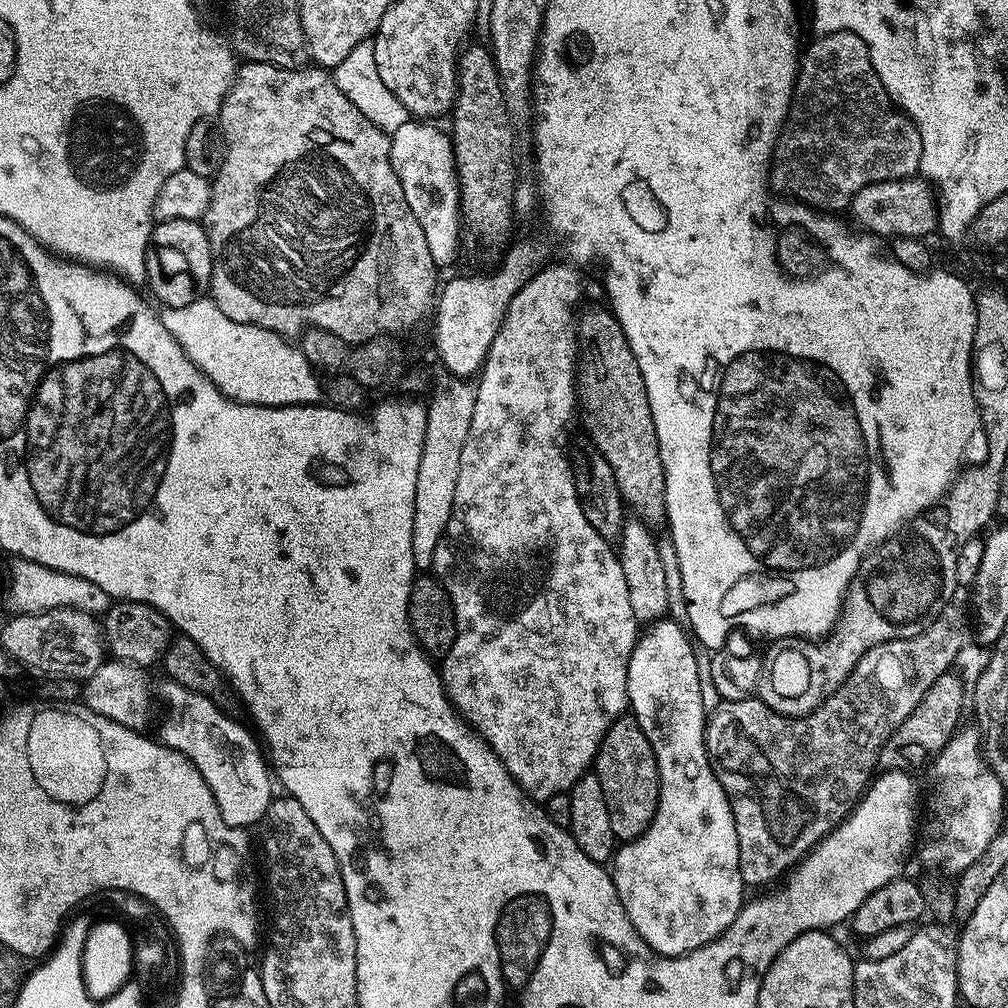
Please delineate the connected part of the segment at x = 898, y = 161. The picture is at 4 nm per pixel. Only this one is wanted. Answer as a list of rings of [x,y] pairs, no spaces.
[[[831,33],[829,36],[819,35],[813,39],[812,45],[803,49],[799,65],[796,69],[796,84],[792,87],[792,100],[788,104],[788,113],[784,119],[784,125],[780,131],[780,137],[776,139],[776,145],[772,151],[772,162],[768,165],[768,182],[773,193],[787,198],[793,202],[799,202],[810,208],[815,208],[825,214],[836,214],[839,208],[847,209],[851,205],[854,194],[871,184],[886,182],[887,180],[907,180],[915,177],[920,171],[920,159],[922,158],[922,138],[916,124],[911,117],[905,115],[893,104],[888,97],[885,86],[878,78],[878,74],[871,64],[870,54],[866,42],[854,33]]]

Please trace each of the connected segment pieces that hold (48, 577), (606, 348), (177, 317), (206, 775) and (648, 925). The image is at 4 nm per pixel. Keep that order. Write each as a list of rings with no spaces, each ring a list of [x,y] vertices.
[[[19,558],[11,561],[8,568],[8,604],[16,614],[29,612],[45,612],[55,608],[77,608],[86,614],[100,618],[108,609],[110,598],[102,586],[86,582],[86,578],[78,578],[74,574],[62,574],[62,570],[50,570],[50,566],[42,566],[38,562],[30,562]]]
[[[611,311],[588,312],[579,317],[578,362],[578,392],[592,415],[595,451],[610,462],[625,505],[633,507],[645,524],[661,525],[666,516],[664,467],[650,402],[646,398],[646,382],[642,382],[638,358],[634,358],[634,350],[630,350],[630,342],[626,342],[626,334]]]
[[[210,298],[195,300],[190,306],[181,308],[164,308],[159,318],[166,330],[182,346],[182,350],[190,358],[193,366],[207,378],[223,396],[229,400],[237,400],[239,404],[265,404],[271,408],[282,408],[285,404],[319,404],[322,400],[322,380],[317,369],[300,352],[299,347],[292,348],[285,337],[277,332],[259,328],[253,324],[234,322],[218,310],[218,306]]]
[[[170,679],[163,683],[160,696],[168,709],[160,720],[160,743],[178,750],[194,764],[198,774],[206,780],[206,786],[210,786],[214,802],[229,829],[259,825],[274,799],[274,780],[257,737],[251,731],[248,733],[238,721],[231,720],[223,712],[225,709],[209,696],[186,690],[186,686]]]
[[[671,618],[651,621],[645,628],[648,629],[645,632],[643,629],[637,635],[636,645],[630,654],[628,702],[631,715],[635,716],[638,726],[642,726],[642,734],[646,734],[650,746],[654,750],[654,758],[658,762],[660,801],[658,802],[658,810],[648,829],[638,839],[621,843],[617,847],[616,854],[610,861],[610,871],[614,886],[618,890],[618,898],[622,898],[622,906],[626,906],[626,914],[630,914],[630,922],[634,922],[634,930],[638,930],[638,934],[642,934],[642,938],[657,954],[661,956],[685,956],[688,952],[698,950],[709,944],[714,938],[718,938],[730,926],[730,922],[734,922],[734,918],[738,918],[740,909],[746,903],[746,895],[744,896],[746,885],[738,862],[738,830],[734,830],[734,814],[730,810],[730,802],[710,766],[708,751],[704,745],[706,711],[703,708],[702,693],[699,689],[699,670],[702,664],[701,661],[696,661],[697,645],[694,643],[693,637],[686,631],[685,625]]]

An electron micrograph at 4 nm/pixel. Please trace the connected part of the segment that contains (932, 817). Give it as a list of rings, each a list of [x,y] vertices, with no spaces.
[[[961,727],[949,738],[947,746],[931,757],[928,768],[928,801],[922,804],[922,823],[918,828],[920,864],[932,872],[945,872],[956,878],[986,854],[986,846],[1002,830],[1006,785],[992,771],[983,751],[982,740],[975,727]]]

